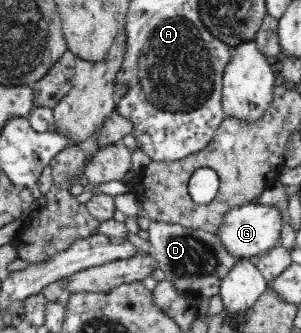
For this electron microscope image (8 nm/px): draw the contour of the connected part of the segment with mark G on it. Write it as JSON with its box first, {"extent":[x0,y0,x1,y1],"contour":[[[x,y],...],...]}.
{"extent":[215,202,282,258],"contour":[[[262,202],[244,203],[233,206],[224,213],[215,235],[219,236],[218,240],[228,254],[234,258],[248,258],[274,247],[276,238],[281,236],[282,223],[281,212],[277,208],[266,206]]]}

